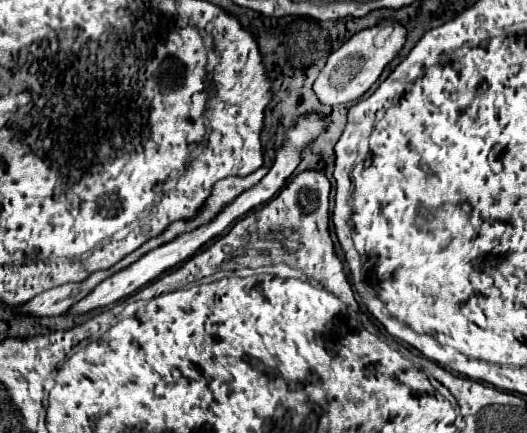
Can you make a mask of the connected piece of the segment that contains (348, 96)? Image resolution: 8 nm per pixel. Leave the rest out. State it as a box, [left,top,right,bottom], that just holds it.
[313,21,407,105]

